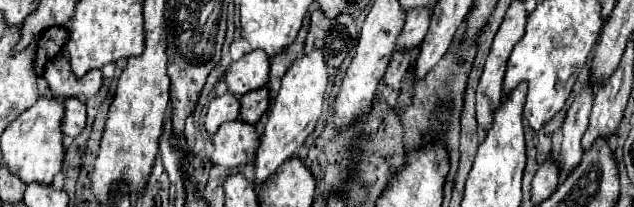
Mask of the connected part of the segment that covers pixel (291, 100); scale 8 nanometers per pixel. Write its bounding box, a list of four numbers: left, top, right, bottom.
[255,50,329,184]

